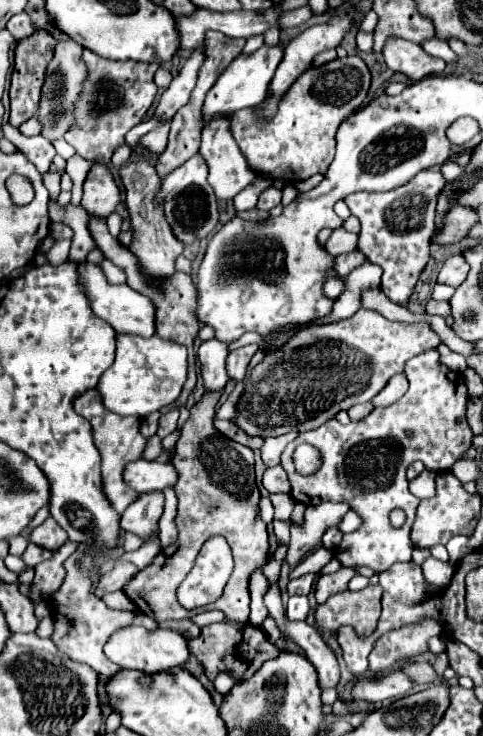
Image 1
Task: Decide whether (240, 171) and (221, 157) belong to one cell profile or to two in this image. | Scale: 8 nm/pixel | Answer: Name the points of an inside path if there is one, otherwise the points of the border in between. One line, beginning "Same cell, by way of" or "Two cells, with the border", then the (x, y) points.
Same cell, by way of (233, 163)

